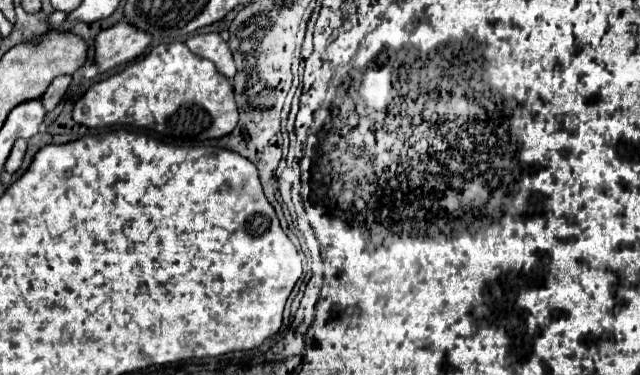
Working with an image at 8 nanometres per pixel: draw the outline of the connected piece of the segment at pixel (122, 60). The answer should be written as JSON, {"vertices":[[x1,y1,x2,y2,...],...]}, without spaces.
{"vertices":[[122,20,108,30,102,30,96,38,96,64,100,72,128,64,138,58,152,42,152,34]]}

